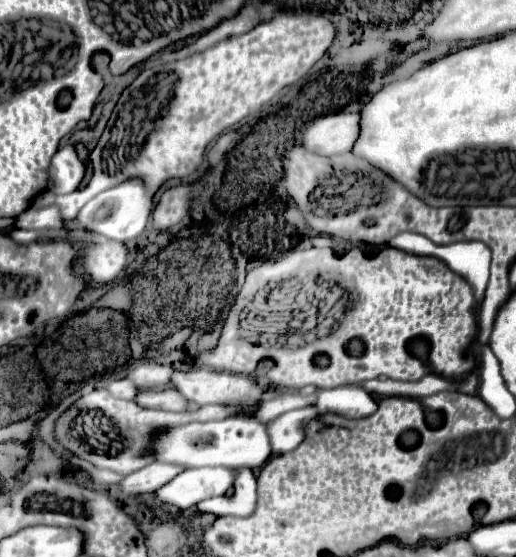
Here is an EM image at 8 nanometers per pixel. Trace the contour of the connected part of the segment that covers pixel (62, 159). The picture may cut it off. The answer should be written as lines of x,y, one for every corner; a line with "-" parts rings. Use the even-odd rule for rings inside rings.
72,145
60,147
48,169
48,189
56,195
72,193
84,177
84,163
78,159

